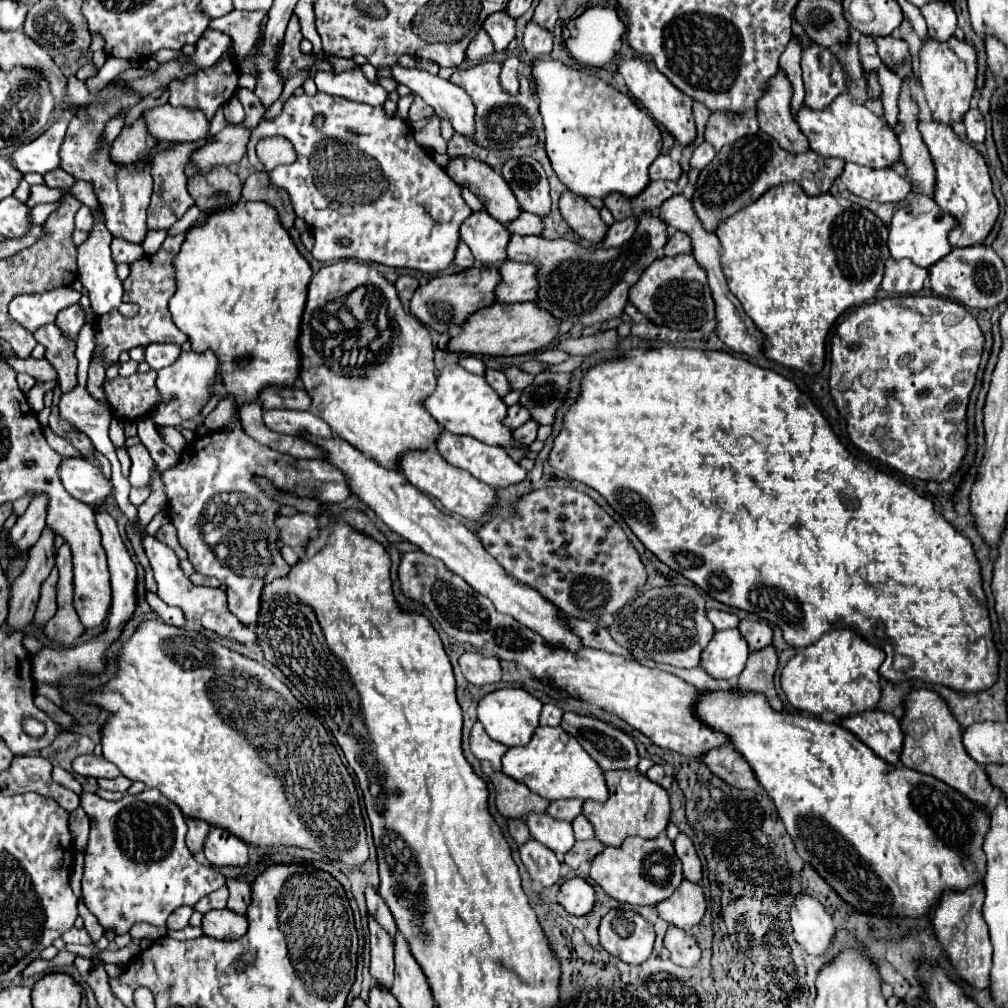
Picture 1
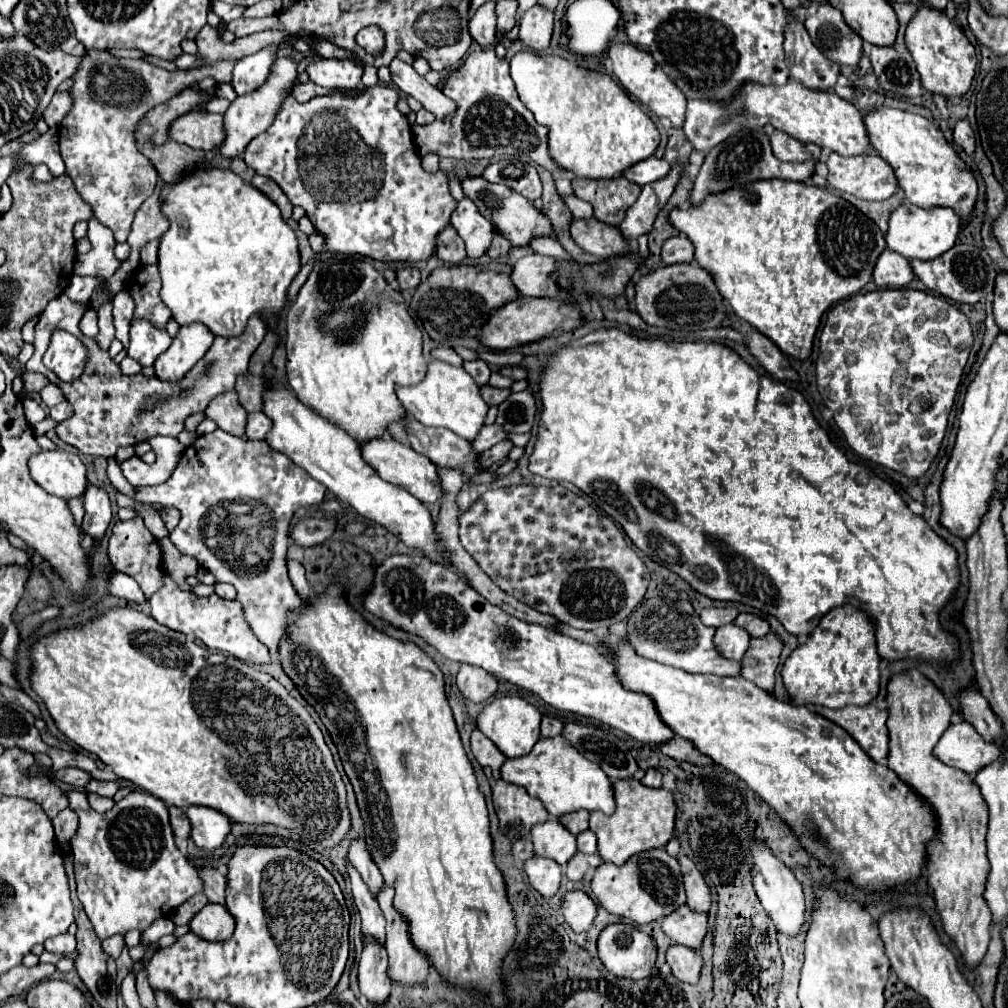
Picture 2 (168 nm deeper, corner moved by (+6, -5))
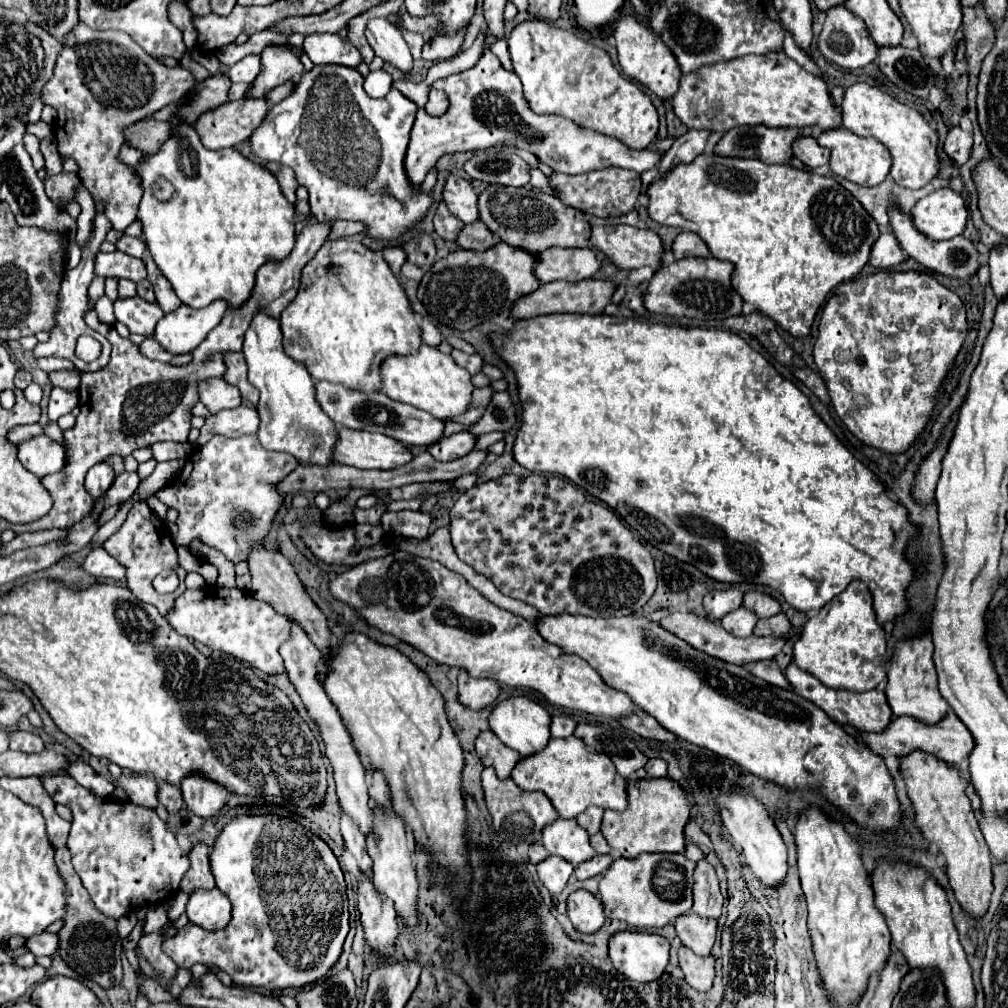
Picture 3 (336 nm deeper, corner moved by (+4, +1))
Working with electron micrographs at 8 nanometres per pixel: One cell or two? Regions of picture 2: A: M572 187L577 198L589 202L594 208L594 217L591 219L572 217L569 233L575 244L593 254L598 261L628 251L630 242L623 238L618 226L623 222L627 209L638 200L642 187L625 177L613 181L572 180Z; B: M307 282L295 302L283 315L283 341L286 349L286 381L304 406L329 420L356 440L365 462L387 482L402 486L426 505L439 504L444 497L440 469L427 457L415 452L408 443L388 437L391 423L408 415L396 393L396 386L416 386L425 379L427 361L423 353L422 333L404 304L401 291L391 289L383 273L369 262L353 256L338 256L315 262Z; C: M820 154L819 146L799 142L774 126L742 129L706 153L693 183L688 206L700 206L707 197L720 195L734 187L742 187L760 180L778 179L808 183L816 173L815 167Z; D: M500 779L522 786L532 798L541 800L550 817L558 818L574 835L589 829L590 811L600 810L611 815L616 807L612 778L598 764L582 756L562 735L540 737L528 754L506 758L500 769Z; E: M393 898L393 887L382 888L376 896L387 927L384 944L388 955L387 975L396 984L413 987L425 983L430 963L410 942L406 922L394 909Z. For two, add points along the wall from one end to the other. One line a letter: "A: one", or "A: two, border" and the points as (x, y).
A: two, border (593, 217), (605, 223), (617, 227)
B: two, border (386, 436), (369, 439), (359, 444)
C: two, border (762, 128), (769, 140), (771, 151), (781, 161), (798, 162), (811, 157), (817, 159)
D: two, border (589, 811), (583, 808), (577, 809), (563, 813), (559, 818)
E: one

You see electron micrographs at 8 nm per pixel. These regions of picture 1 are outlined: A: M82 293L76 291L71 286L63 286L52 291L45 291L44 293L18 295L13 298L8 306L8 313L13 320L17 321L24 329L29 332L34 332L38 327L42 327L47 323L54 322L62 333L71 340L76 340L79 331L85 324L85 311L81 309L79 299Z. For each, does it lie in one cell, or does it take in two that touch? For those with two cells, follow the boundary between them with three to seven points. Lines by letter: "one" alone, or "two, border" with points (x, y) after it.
A: two, border (78, 303), (63, 308), (56, 315), (54, 321)

